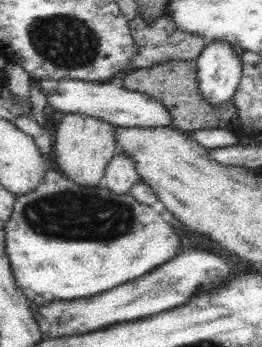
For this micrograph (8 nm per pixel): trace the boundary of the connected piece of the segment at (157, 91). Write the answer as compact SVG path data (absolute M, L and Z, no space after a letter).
M195 60L165 61L159 65L136 69L127 72L118 80L125 89L144 93L164 105L172 117L172 127L185 133L193 133L200 129L226 129L227 131L243 136L240 121L236 117L234 98L231 97L221 107L213 107L206 99L201 97L199 80L197 79L197 66Z

